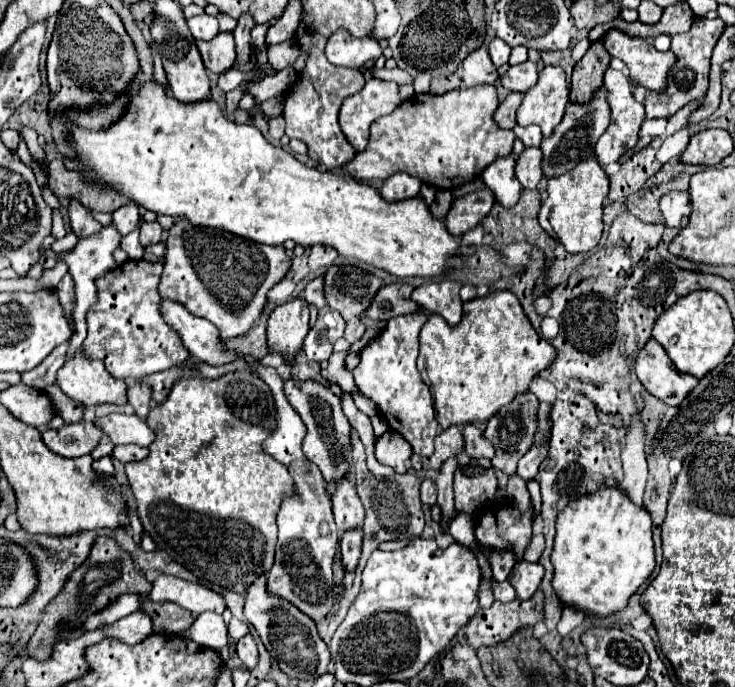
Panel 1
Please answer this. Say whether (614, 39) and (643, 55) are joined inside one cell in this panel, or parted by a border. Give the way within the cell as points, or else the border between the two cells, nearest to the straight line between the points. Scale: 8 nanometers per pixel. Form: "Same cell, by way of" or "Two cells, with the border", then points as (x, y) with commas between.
Same cell, by way of (624, 47), (629, 56)

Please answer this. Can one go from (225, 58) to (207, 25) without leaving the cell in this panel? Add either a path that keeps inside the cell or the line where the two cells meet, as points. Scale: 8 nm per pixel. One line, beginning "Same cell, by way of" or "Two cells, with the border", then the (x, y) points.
Two cells, with the border (195, 40), (212, 40), (214, 36), (217, 36), (219, 34), (219, 31)

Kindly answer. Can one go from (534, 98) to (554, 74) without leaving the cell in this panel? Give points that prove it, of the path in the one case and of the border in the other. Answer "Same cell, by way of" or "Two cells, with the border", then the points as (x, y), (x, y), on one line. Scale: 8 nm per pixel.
Same cell, by way of (541, 86)

